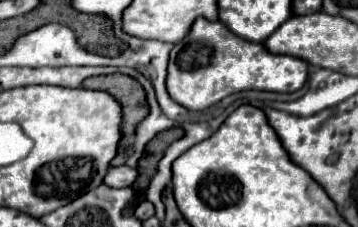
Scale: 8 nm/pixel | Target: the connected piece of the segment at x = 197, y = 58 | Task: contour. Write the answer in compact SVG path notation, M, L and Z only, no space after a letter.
M197 18L187 38L177 42L171 50L167 90L175 102L199 112L225 96L239 90L271 90L295 92L309 76L309 64L295 56L273 54L263 44L255 44L233 34L223 22Z

